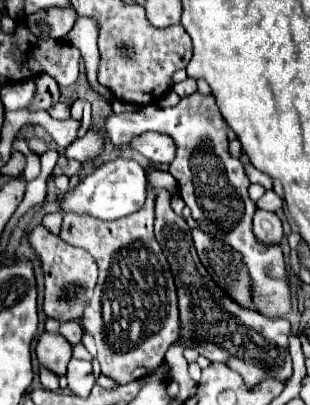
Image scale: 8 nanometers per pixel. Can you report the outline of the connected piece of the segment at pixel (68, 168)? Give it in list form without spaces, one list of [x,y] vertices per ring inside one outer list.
[[[58,151],[60,157],[58,163],[54,167],[53,173],[56,175],[66,175],[71,177],[72,175],[79,172],[82,167],[82,163],[68,159],[65,155],[65,151]]]

